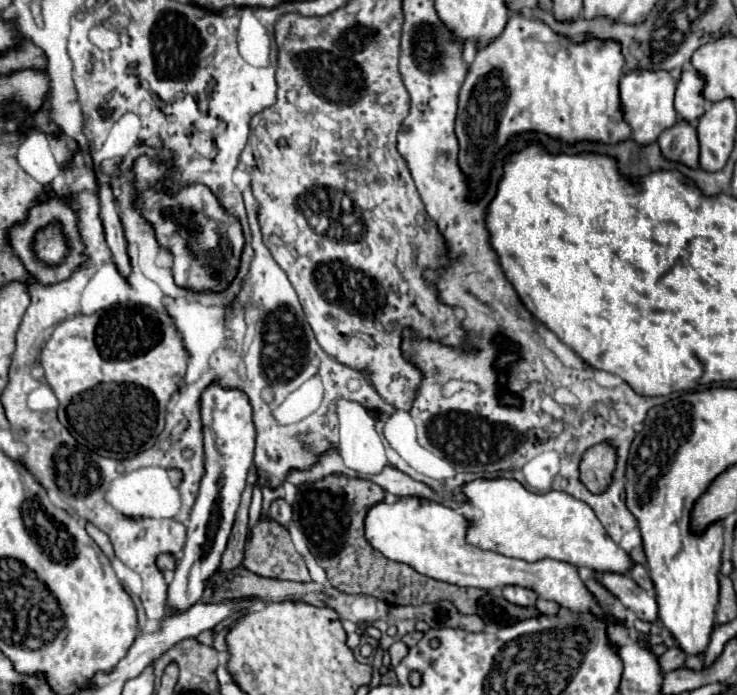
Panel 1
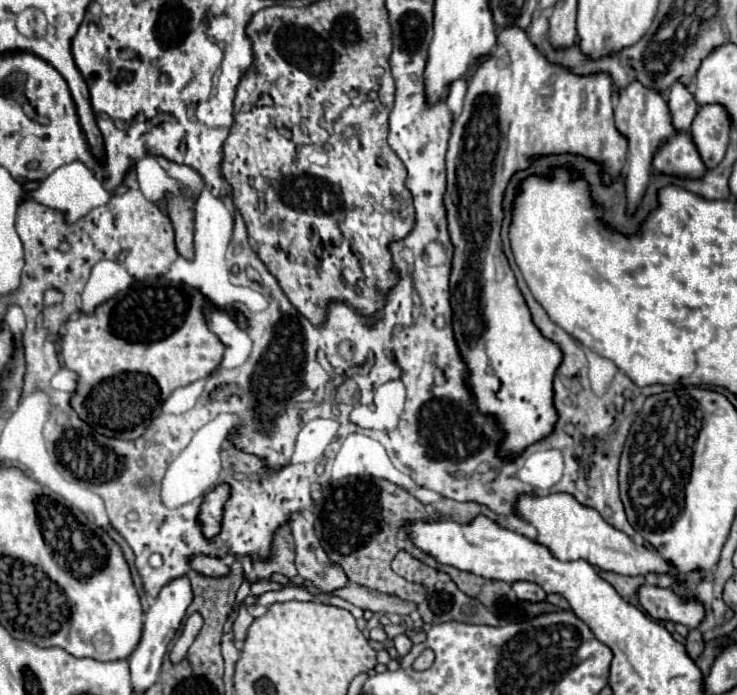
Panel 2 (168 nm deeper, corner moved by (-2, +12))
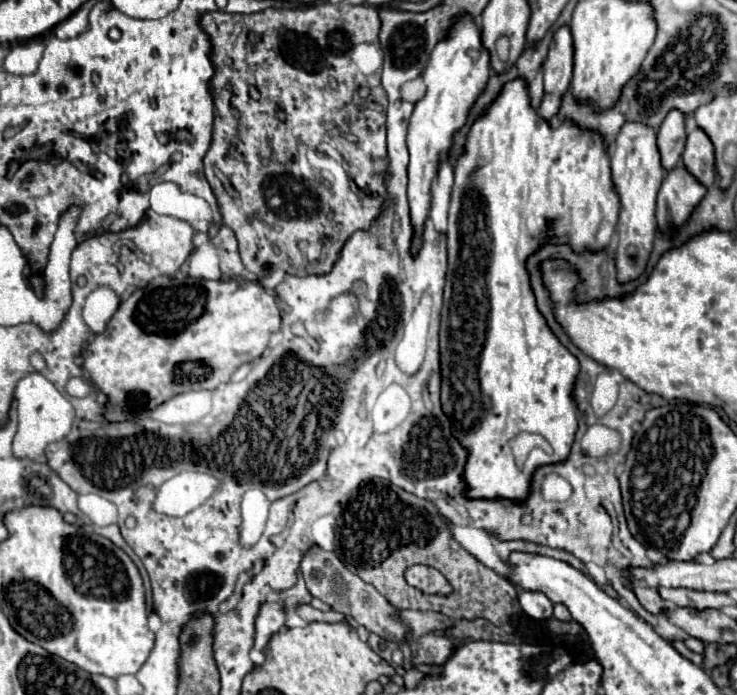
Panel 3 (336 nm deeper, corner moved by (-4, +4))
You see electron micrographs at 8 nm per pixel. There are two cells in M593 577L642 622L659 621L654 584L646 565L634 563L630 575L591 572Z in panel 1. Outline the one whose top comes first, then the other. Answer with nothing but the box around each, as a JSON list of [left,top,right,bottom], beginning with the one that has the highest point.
[[630,563,654,593],[591,572,659,623]]

